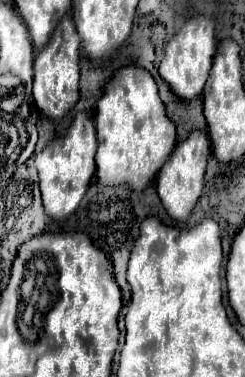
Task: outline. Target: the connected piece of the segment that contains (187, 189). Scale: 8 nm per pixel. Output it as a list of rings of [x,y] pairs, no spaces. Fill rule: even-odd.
[[[191,131],[185,141],[175,145],[173,153],[165,161],[165,165],[159,169],[159,173],[157,173],[157,193],[159,193],[163,207],[167,209],[167,213],[173,219],[185,221],[191,215],[197,199],[201,197],[203,185],[205,185],[203,177],[205,177],[205,165],[207,165],[209,153],[211,153],[211,143],[209,143],[207,133],[205,131]]]

